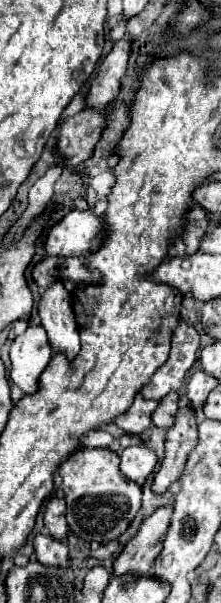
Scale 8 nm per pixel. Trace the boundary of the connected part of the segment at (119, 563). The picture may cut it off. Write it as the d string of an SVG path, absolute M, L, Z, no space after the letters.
M171 503L159 507L153 515L149 515L135 537L123 547L123 551L113 561L113 575L147 575L155 555L159 555L159 547L163 541L163 531L167 531L167 523L171 519Z

